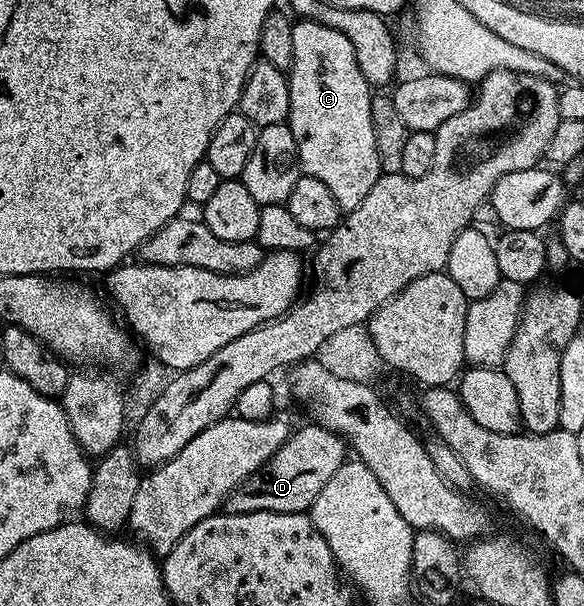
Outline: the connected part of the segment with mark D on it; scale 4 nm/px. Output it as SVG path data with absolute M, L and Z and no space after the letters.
M311 422L305 423L305 428L300 428L291 433L279 450L265 461L252 476L241 480L231 492L228 493L222 504L223 511L229 512L302 512L307 513L312 503L322 494L322 486L334 478L336 471L346 463L346 445L340 437L325 428L318 427Z

